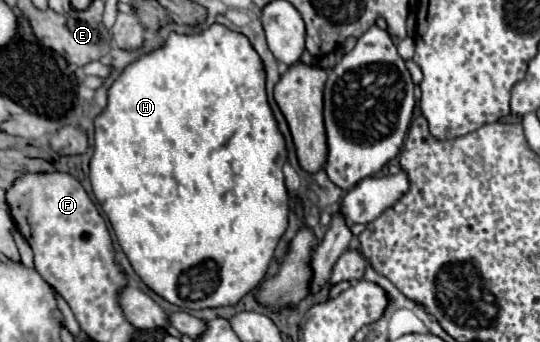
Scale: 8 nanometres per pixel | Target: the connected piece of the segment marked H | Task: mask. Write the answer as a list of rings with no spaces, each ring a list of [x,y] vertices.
[[[220,24],[210,26],[208,30],[196,36],[170,34],[164,48],[148,56],[142,56],[120,74],[120,78],[108,90],[108,108],[94,120],[96,136],[94,136],[94,156],[90,160],[90,182],[94,196],[98,198],[104,214],[108,216],[112,230],[118,238],[118,244],[126,254],[126,258],[130,260],[134,272],[140,276],[140,280],[152,292],[156,292],[170,304],[178,306],[180,310],[190,312],[190,310],[238,304],[266,276],[268,266],[274,258],[274,250],[288,228],[290,206],[282,174],[282,166],[288,158],[288,152],[266,100],[264,78],[266,76],[262,72],[262,60],[258,60],[258,54],[242,34],[230,32]]]

